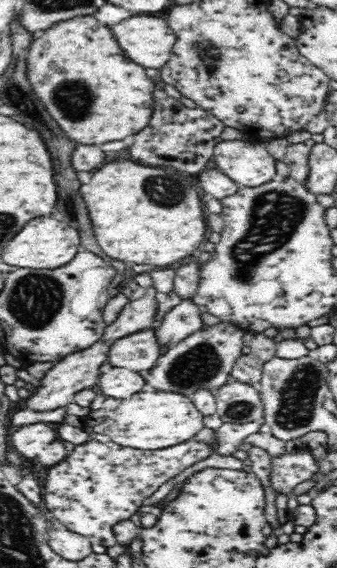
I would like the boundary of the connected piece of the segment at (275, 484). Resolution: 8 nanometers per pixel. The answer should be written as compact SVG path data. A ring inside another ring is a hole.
M306 447L295 453L284 453L282 456L273 458L271 470L272 488L280 494L291 496L292 488L300 482L308 480L319 465L310 457L310 451Z

